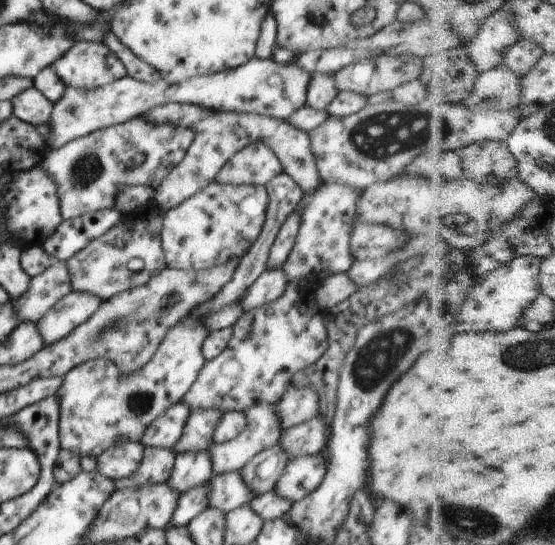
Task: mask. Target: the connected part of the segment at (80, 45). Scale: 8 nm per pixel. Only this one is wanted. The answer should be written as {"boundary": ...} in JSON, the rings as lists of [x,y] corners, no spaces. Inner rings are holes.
{"boundary":[[[78,41],[54,64],[51,64],[65,86],[100,88],[126,75],[124,64],[100,41]]]}

